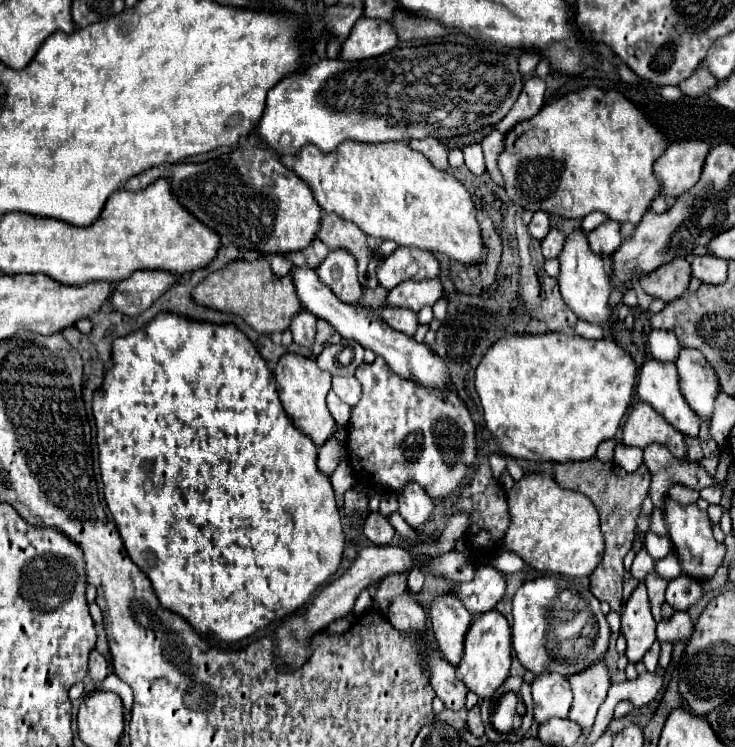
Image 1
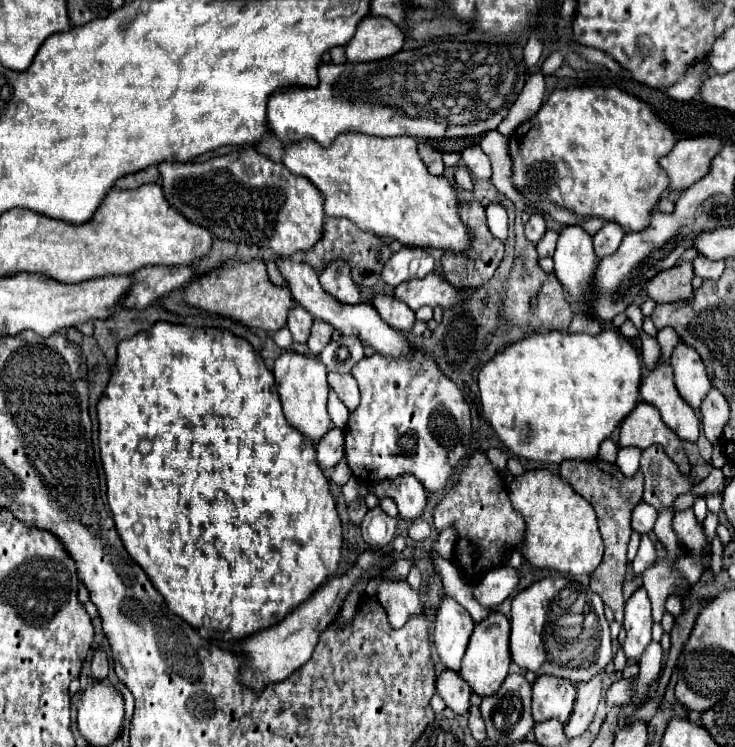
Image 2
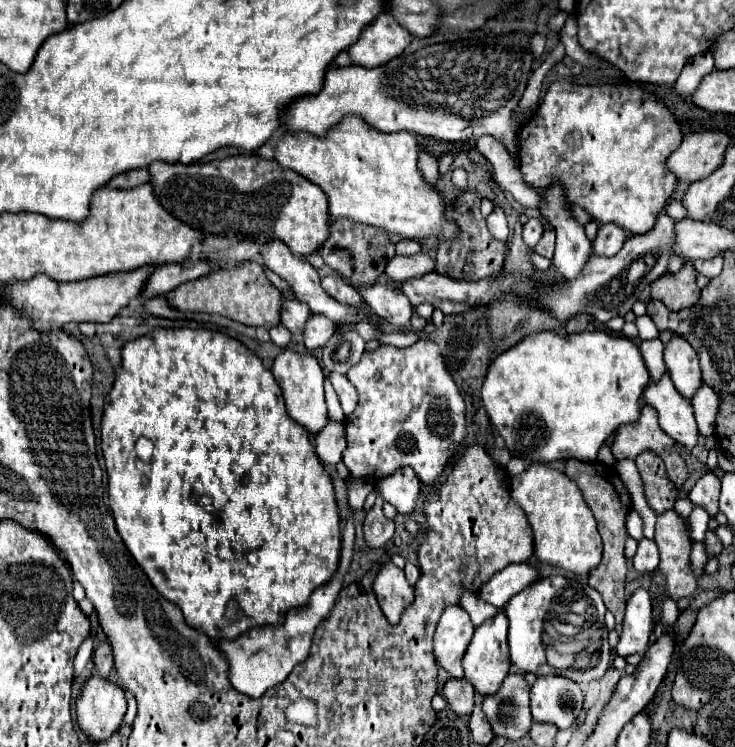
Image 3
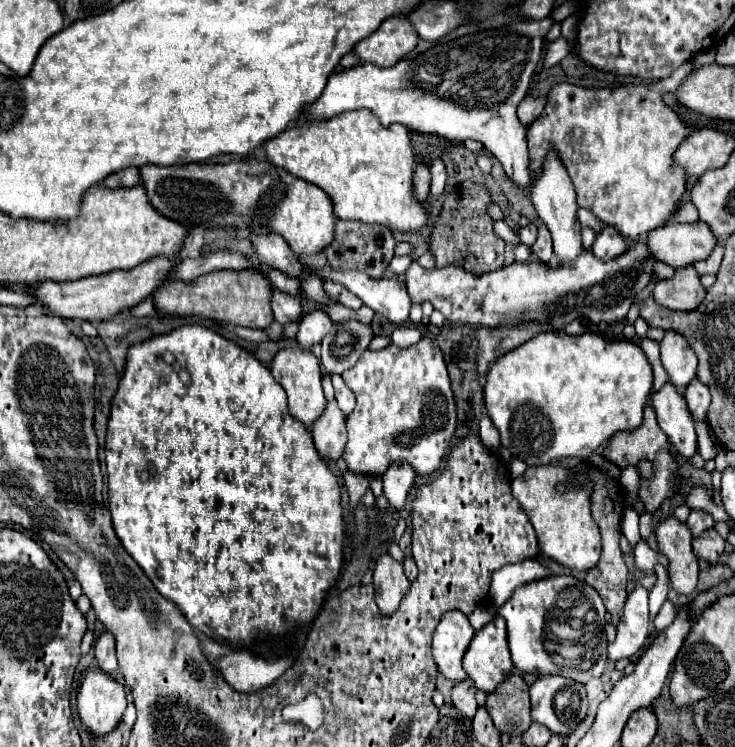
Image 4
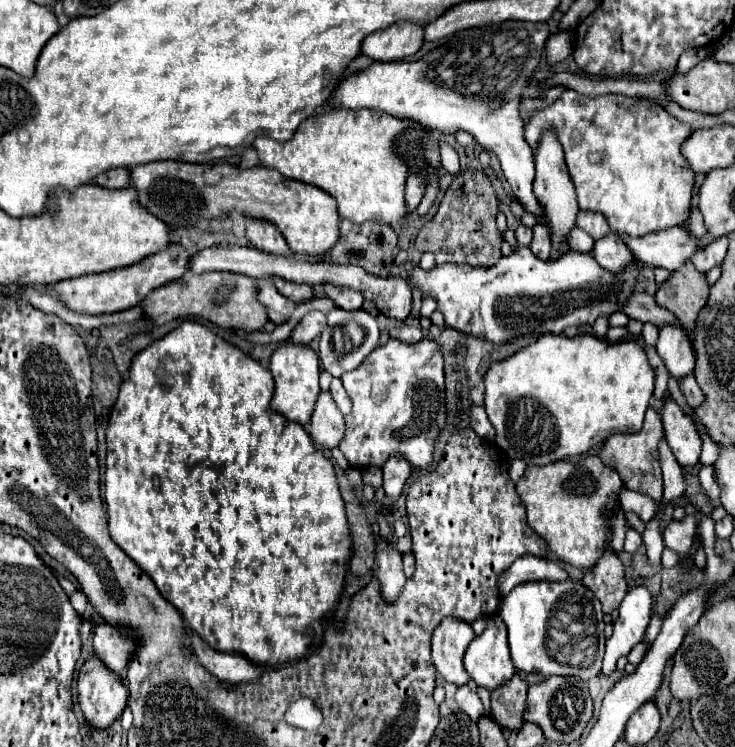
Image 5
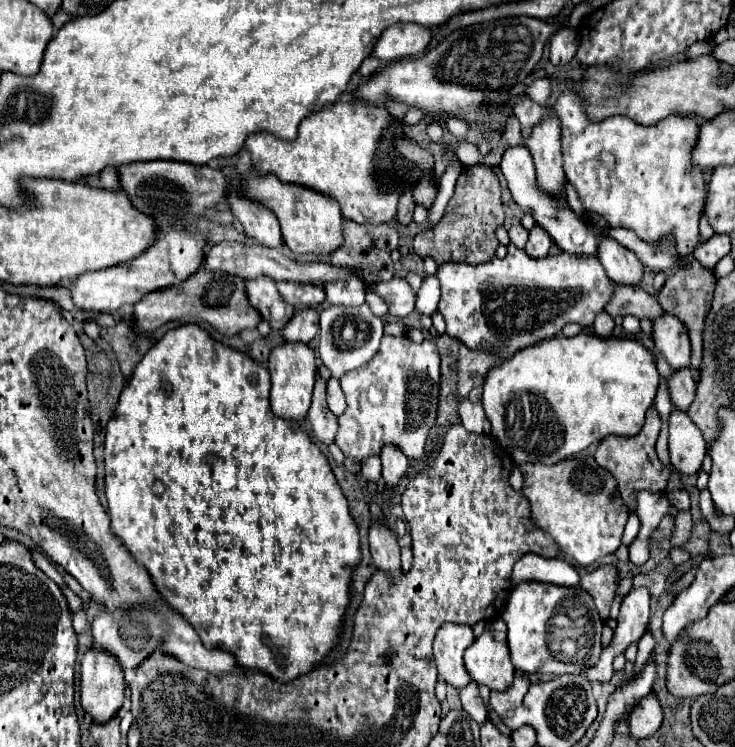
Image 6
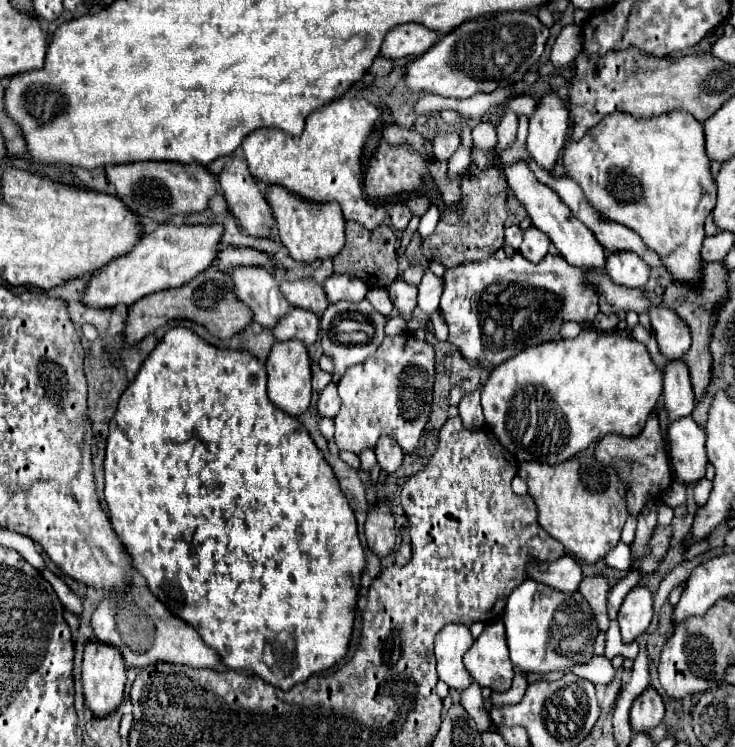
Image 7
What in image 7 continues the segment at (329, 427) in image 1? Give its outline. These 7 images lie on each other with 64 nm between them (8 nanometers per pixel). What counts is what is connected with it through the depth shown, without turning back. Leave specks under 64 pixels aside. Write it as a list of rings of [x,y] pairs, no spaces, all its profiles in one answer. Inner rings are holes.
[[[286,340],[276,342],[268,354],[266,360],[268,370],[268,398],[290,416],[300,416],[304,410],[308,410],[312,400],[312,386],[310,386],[310,356],[304,344],[298,340]]]

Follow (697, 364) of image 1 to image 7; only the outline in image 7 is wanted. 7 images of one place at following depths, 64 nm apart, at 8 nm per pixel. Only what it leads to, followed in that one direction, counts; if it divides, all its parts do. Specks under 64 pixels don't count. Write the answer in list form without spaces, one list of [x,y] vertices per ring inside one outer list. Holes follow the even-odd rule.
[[[654,306],[650,310],[650,322],[660,352],[668,360],[682,358],[682,354],[690,348],[690,330],[684,320],[666,306]]]

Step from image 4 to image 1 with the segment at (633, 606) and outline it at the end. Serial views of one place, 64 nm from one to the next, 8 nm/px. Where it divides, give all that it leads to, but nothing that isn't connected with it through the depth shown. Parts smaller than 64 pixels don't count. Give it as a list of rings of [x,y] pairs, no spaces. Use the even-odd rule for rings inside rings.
[[[640,582],[622,610],[622,634],[626,636],[626,644],[628,644],[626,656],[632,664],[640,662],[644,652],[656,640],[654,628],[656,628],[656,622],[650,614],[648,592],[646,592],[646,586]]]

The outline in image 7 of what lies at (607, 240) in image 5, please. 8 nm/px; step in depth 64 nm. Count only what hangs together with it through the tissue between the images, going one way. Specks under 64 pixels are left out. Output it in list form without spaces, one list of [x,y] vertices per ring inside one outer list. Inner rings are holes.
[[[616,252],[608,254],[606,274],[626,288],[644,288],[644,284],[650,278],[650,268],[640,260],[638,256],[632,256],[632,252]]]

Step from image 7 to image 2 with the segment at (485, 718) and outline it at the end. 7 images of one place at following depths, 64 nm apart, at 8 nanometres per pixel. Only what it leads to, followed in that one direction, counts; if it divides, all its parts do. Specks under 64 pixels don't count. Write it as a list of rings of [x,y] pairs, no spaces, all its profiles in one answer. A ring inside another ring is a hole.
[[[444,670],[436,682],[436,692],[442,696],[446,706],[452,708],[454,714],[466,714],[468,712],[472,688],[456,672]]]

